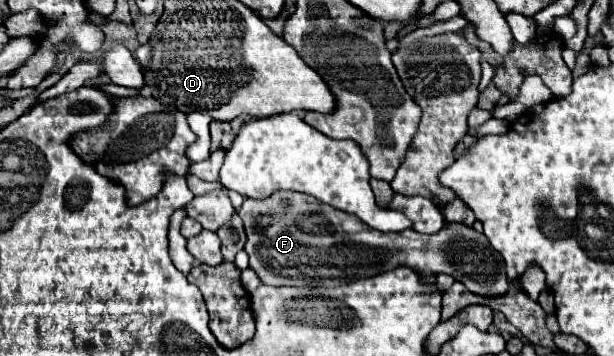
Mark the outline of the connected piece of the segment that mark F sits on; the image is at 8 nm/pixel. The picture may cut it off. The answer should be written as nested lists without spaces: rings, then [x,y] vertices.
[[[283,189],[265,199],[245,199],[237,215],[243,219],[247,233],[249,267],[257,271],[265,285],[339,287],[383,271],[409,267],[417,273],[453,275],[467,291],[477,295],[495,297],[507,293],[503,257],[491,247],[485,233],[469,225],[447,223],[435,235],[423,235],[413,229],[381,233],[355,215],[329,207],[311,195]]]

